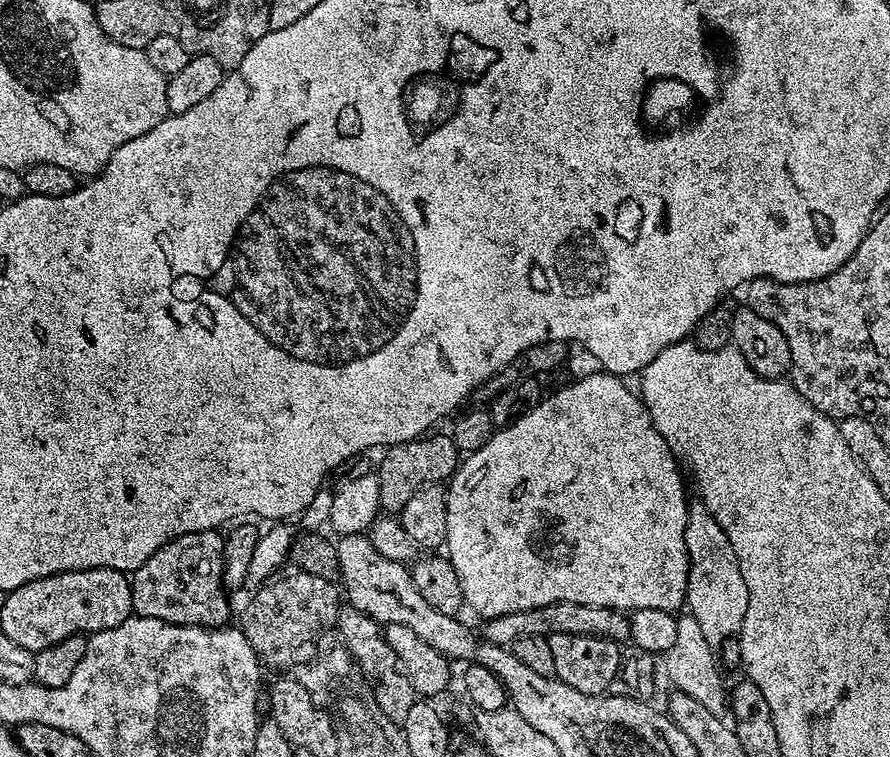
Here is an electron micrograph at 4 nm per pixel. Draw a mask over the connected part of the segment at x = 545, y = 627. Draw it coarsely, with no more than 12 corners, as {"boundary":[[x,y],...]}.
{"boundary":[[558,602],[483,621],[483,639],[586,634],[624,642],[619,608]]}

